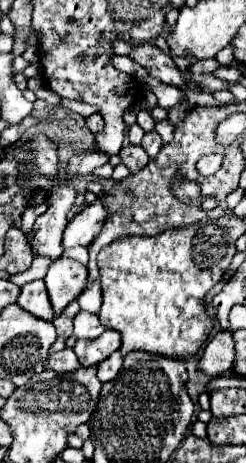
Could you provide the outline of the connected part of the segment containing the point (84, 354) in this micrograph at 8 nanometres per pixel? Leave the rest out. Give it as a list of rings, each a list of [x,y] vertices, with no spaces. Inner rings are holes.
[[[106,330],[100,338],[94,340],[78,340],[74,352],[82,366],[98,366],[112,352],[120,350],[120,334],[116,330]]]

